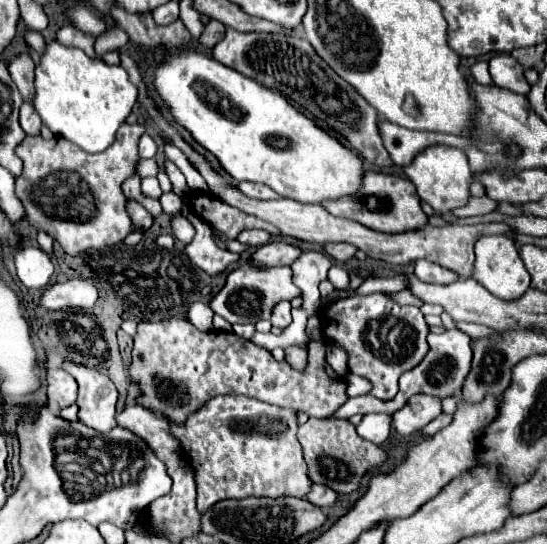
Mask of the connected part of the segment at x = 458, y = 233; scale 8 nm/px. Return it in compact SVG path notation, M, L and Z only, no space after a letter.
M121 55L121 67L129 73L129 77L133 77L133 83L137 83L137 87L141 89L141 97L139 101L147 107L149 115L153 117L153 121L159 125L159 129L163 133L167 133L173 141L175 147L179 147L187 157L189 161L199 169L199 173L205 177L209 189L213 191L215 197L223 199L225 203L249 213L249 215L255 215L255 217L261 217L269 223L273 223L275 227L281 229L283 235L289 235L289 237L297 237L297 239L303 239L303 241L315 241L315 243L349 243L349 245L355 245L357 249L365 251L371 259L377 259L377 261L385 261L389 265L407 265L411 261L417 261L417 259L427 259L427 261L433 261L433 263L439 263L441 267L449 267L453 269L455 273L459 273L463 279L469 277L469 269L473 269L473 261L475 261L475 255L473 255L473 245L479 237L483 235L507 235L513 231L511 225L507 223L477 223L477 225L445 225L445 227L431 227L431 225L425 225L421 229L415 229L415 231L405 231L405 233L381 233L381 231L373 231L357 221L351 221L351 219L341 219L341 217L333 217L331 213L325 213L325 209L321 209L321 205L301 205L293 199L277 199L277 201L257 201L257 199L251 199L251 197L245 197L241 191L237 191L233 185L229 185L225 181L225 177L221 177L211 165L209 161L199 155L197 151L193 151L181 137L179 133L157 113L153 101L149 99L147 95L147 89L141 81L141 71L139 71L139 65L137 61L133 61L133 57L129 55Z

